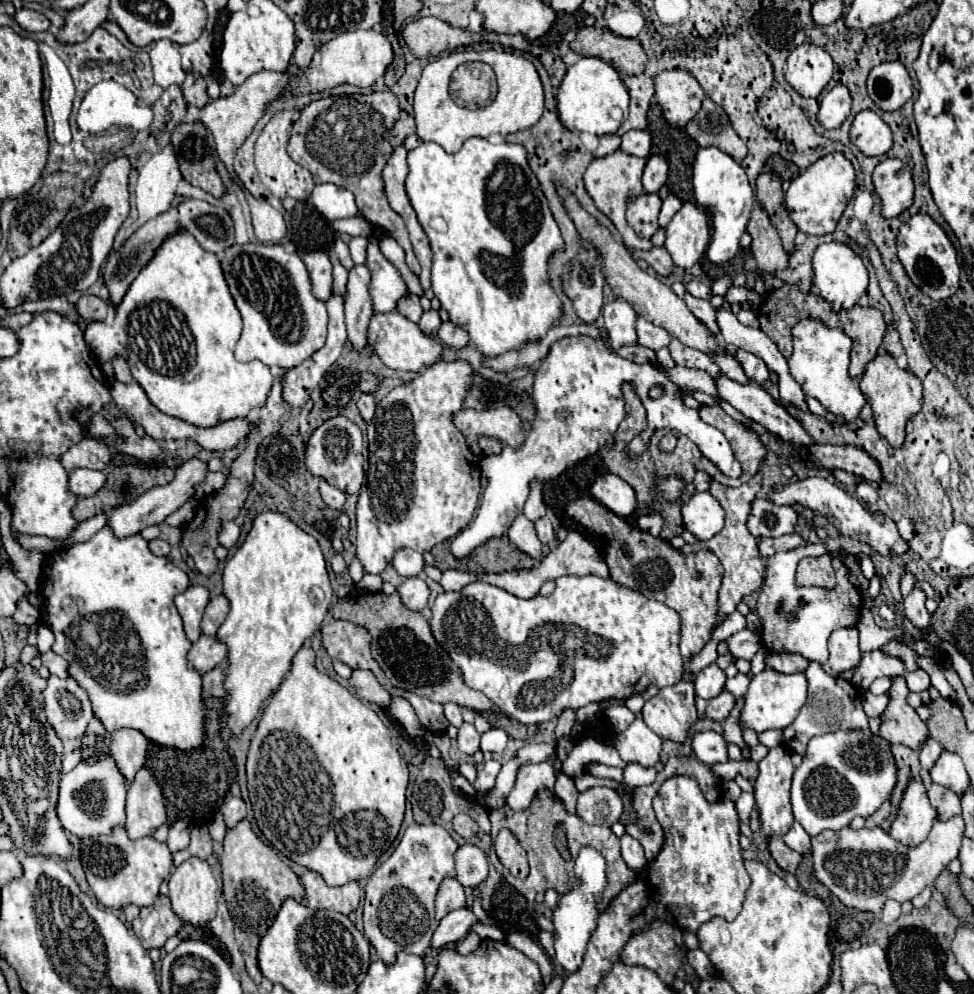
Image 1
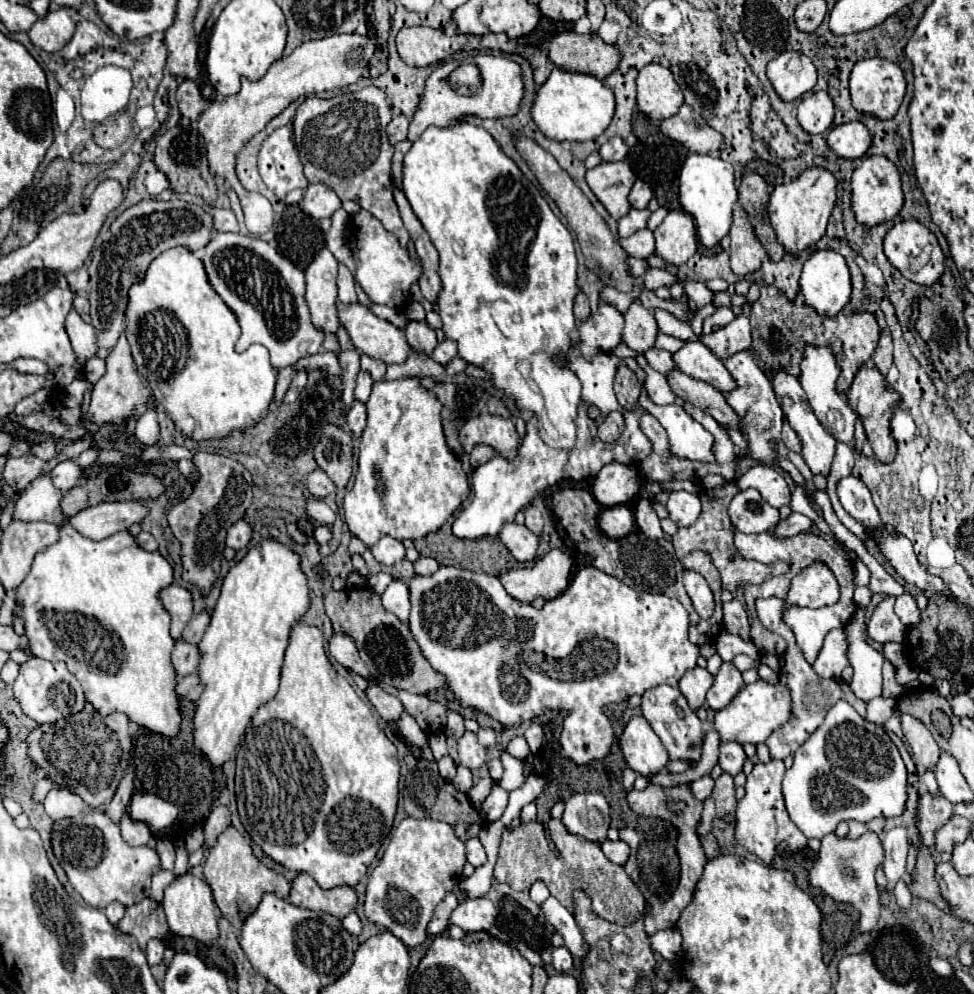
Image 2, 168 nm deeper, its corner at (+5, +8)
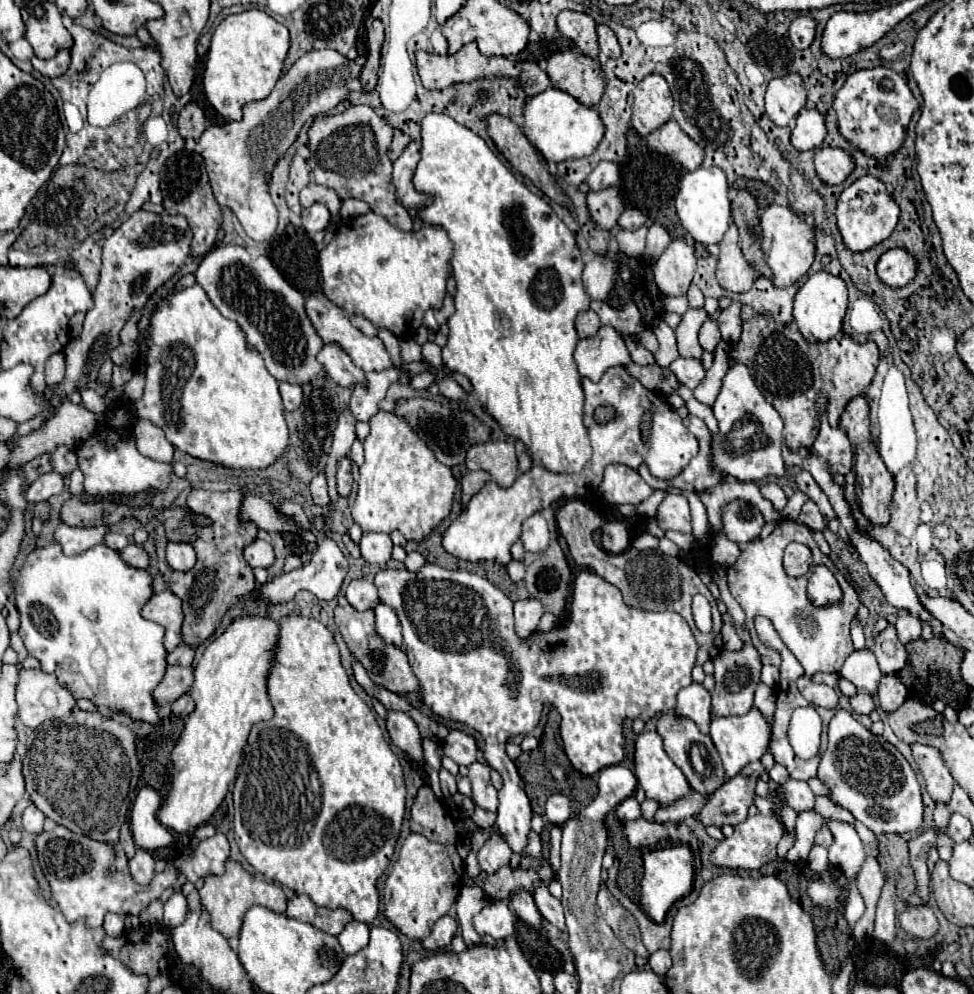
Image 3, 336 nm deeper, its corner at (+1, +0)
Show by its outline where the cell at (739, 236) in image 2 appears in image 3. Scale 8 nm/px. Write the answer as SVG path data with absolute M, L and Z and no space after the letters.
M732 223L720 243L720 257L716 269L718 283L732 293L748 291L756 281L754 267L746 261L738 245L738 227Z

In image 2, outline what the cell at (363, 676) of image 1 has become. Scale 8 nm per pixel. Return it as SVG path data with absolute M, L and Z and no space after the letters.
M370 685L368 691L366 691L366 695L368 695L370 703L376 707L376 711L380 713L380 717L382 717L384 721L388 721L388 723L396 723L396 721L400 719L402 711L404 711L402 703L400 703L396 697L388 695L382 687L378 687L378 685Z

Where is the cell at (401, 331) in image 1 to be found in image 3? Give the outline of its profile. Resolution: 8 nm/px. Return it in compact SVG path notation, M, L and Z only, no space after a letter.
M310 295L310 297L306 299L306 313L308 313L312 325L316 327L318 335L322 337L322 341L324 341L324 343L334 341L334 343L342 345L342 349L352 357L352 361L354 361L362 371L384 371L384 369L390 369L390 367L394 365L388 349L386 349L384 343L382 343L382 339L378 339L378 337L368 337L368 335L364 335L360 329L356 329L356 327L350 323L350 319L344 315L344 311L342 311L338 305L334 305L330 299L326 299L326 297L322 297L322 295Z

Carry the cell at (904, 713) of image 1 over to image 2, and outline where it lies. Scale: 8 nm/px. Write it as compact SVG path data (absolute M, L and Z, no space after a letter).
M900 715L900 723L908 745L912 747L912 757L914 757L918 775L922 775L928 769L934 769L942 755L942 749L938 747L930 731L912 715Z

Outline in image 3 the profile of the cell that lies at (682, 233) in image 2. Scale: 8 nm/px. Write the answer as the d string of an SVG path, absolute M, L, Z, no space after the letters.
M672 239L654 263L654 281L664 295L686 295L696 271L694 247L686 239Z

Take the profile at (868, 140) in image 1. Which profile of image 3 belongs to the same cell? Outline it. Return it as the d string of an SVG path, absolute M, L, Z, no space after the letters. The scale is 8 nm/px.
M826 147L820 149L814 157L816 173L830 185L844 183L846 177L854 171L854 161L846 149L840 147Z

